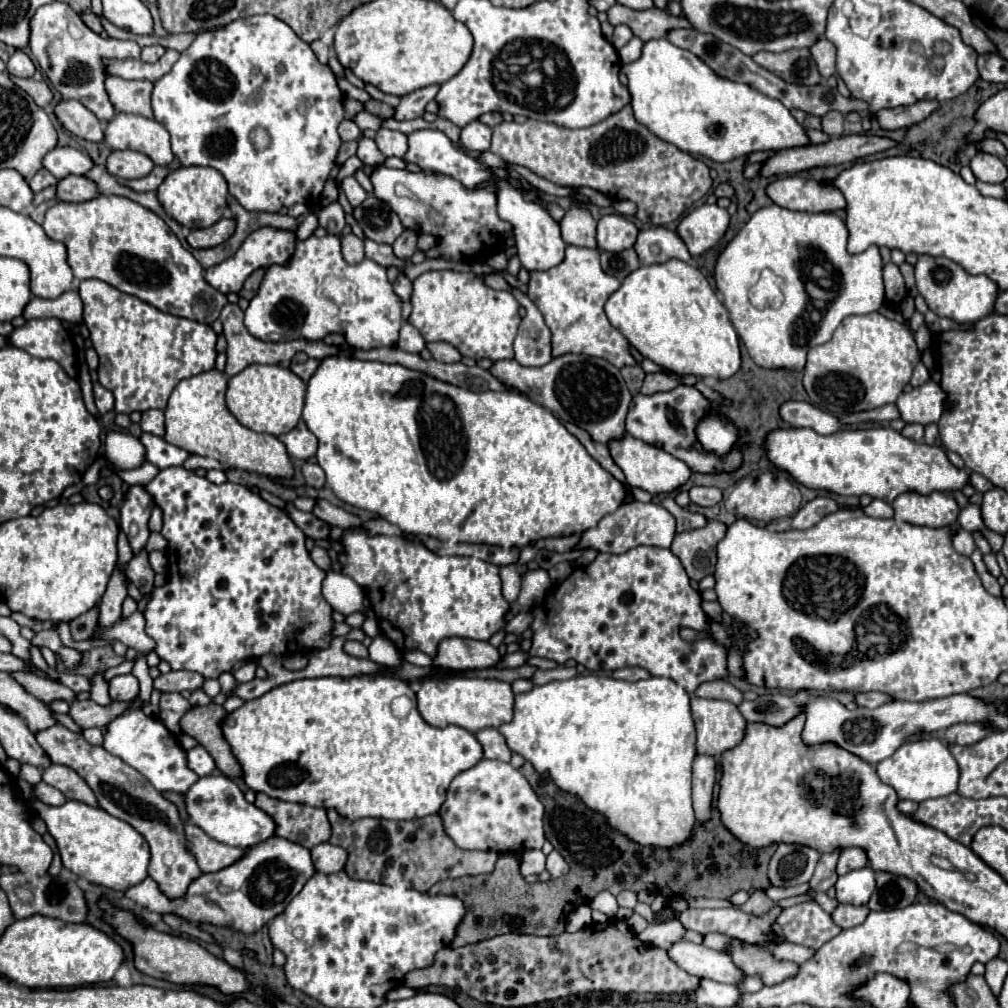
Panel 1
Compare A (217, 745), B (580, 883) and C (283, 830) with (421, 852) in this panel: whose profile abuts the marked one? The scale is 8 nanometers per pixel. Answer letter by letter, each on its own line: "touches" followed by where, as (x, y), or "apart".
A: apart
B: touches (467, 875)
C: touches (329, 824)

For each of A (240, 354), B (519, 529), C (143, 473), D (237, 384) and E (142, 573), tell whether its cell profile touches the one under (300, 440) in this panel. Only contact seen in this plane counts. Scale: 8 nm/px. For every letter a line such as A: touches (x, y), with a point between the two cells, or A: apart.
A: apart
B: touches (313, 435)
C: apart
D: touches (291, 429)
E: apart

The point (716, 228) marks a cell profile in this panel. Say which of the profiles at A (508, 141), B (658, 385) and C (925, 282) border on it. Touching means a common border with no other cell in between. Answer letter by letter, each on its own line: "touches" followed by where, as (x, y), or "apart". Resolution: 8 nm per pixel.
A: touches (687, 211)
B: apart
C: apart

